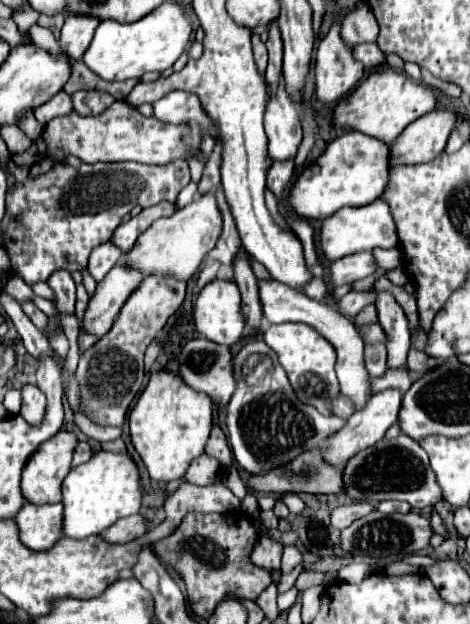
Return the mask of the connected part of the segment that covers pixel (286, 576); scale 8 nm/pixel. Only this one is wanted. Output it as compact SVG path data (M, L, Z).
M302 563L296 565L292 573L282 573L282 577L280 577L280 585L278 585L278 591L280 591L280 593L288 591L288 589L294 585L294 581L296 581L296 577L298 577L300 571L302 571Z

